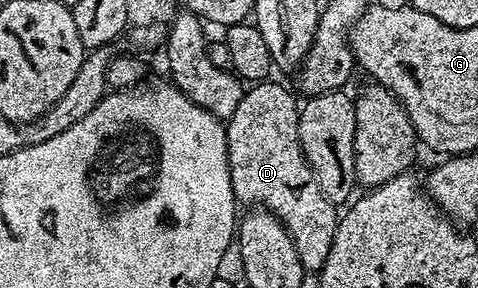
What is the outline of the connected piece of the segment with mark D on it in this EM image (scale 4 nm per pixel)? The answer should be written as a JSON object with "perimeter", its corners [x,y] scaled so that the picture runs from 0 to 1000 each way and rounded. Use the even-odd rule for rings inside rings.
{"perimeter":[[[559,274],[525,292],[513,313],[502,344],[502,372],[494,372],[494,385],[471,424],[473,438],[473,507],[477,510],[477,580],[481,583],[481,618],[485,622],[485,663],[490,667],[492,701],[523,712],[533,698],[533,715],[546,719],[554,736],[569,743],[571,753],[582,753],[586,774],[603,802],[603,816],[611,830],[611,844],[619,858],[619,885],[628,885],[628,913],[634,938],[665,941],[672,938],[678,899],[686,899],[686,872],[695,858],[695,830],[699,806],[707,785],[709,729],[690,701],[684,684],[669,663],[669,635],[661,635],[661,608],[653,594],[653,580],[644,566],[644,552],[636,538],[636,524],[628,510],[628,469],[623,465],[623,382],[626,354],[615,354],[615,337],[590,295],[579,295],[573,274]]]}

